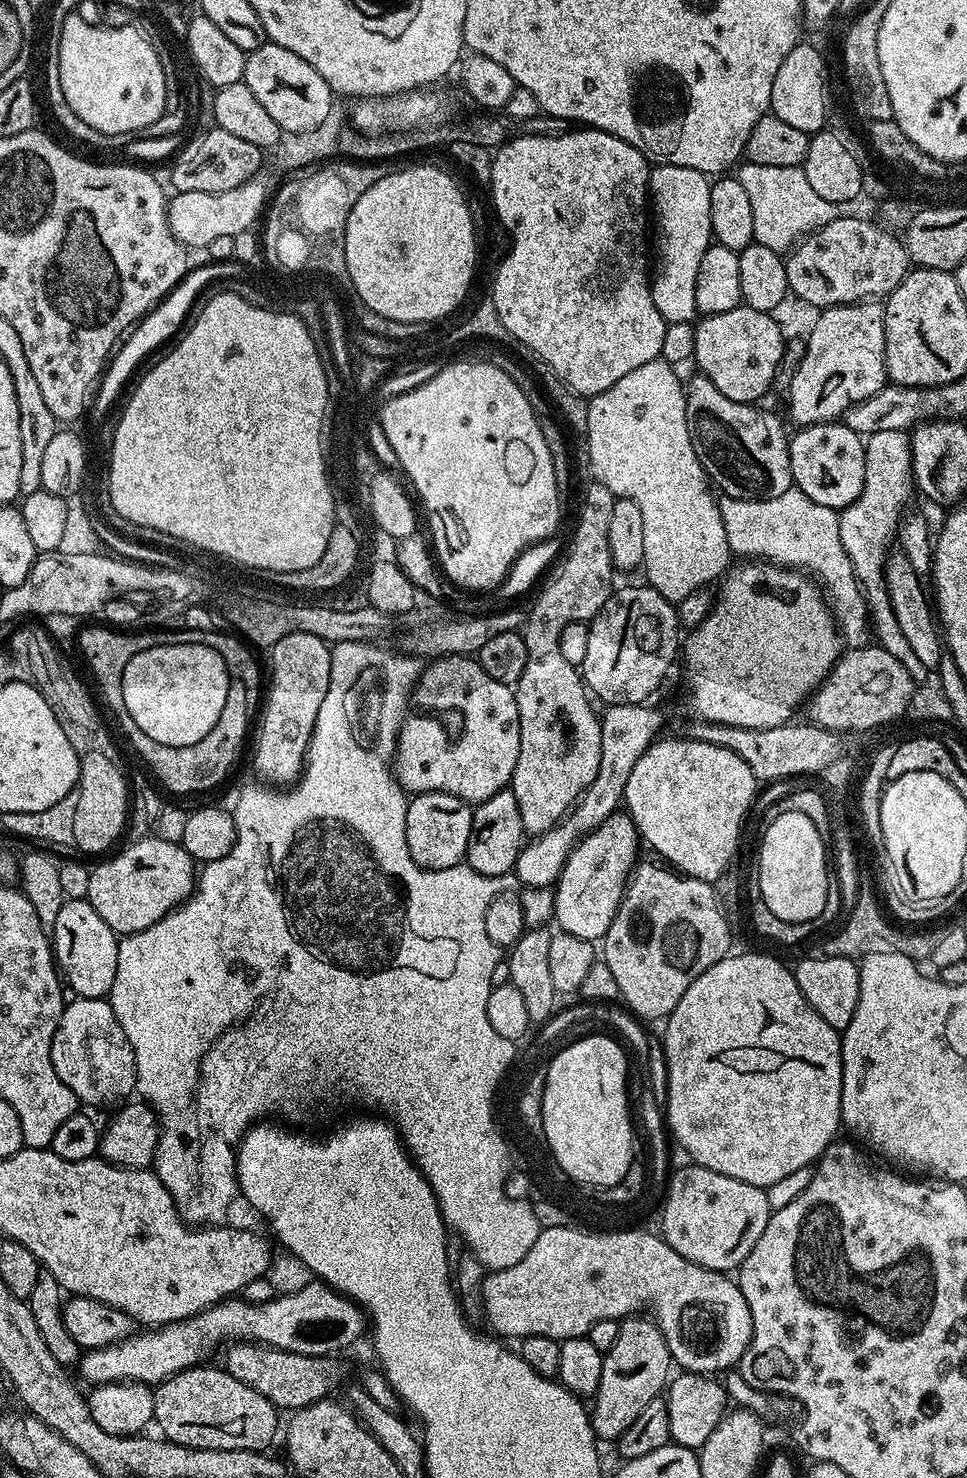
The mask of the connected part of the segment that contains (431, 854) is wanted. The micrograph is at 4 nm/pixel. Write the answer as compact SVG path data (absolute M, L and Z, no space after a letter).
M422 792L409 799L406 810L406 846L410 846L410 854L419 868L446 870L461 863L467 857L472 829L472 809L473 805L449 792Z

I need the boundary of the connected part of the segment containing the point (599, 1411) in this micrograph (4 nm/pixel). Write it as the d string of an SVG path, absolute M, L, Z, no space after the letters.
M636 1314L621 1323L618 1342L604 1353L602 1378L590 1404L592 1428L597 1437L604 1439L605 1436L612 1442L619 1441L620 1435L634 1426L634 1418L638 1418L638 1414L665 1391L674 1372L674 1361L662 1330L655 1320L643 1320L642 1317Z

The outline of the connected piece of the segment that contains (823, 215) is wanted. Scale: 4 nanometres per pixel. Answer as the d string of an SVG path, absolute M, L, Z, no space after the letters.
M744 162L739 168L738 179L746 194L750 194L755 243L770 246L770 250L784 254L795 248L809 232L817 232L822 226L836 220L837 204L826 202L826 198L821 198L810 187L803 167L758 166Z

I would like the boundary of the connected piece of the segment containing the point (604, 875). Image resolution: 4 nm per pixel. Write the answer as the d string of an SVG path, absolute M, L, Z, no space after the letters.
M617 810L613 816L606 818L606 822L602 822L602 826L598 826L590 835L585 836L570 854L562 874L554 885L554 924L557 924L555 927L566 934L574 934L574 938L586 938L593 942L603 941L604 935L614 922L620 899L624 896L624 889L628 887L628 881L638 863L636 851L639 848L642 848L640 831L636 829L632 817L624 810Z

